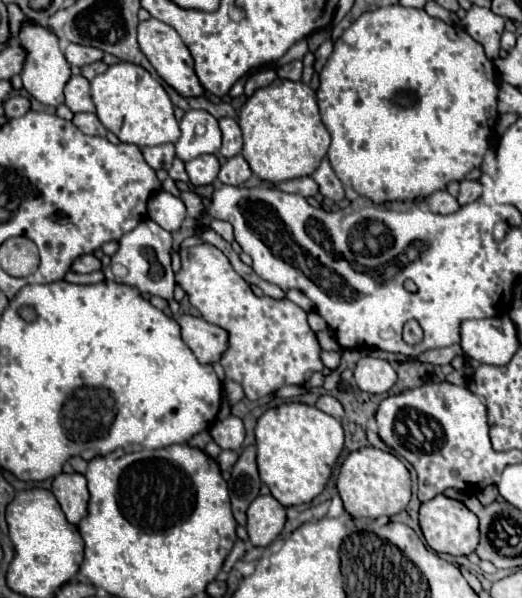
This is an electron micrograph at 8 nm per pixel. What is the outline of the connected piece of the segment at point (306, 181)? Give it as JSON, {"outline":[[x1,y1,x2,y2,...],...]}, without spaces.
{"outline":[[310,176,282,182,282,184,278,184,278,188,280,188,282,192,300,194,300,196,304,196,304,198,308,198,308,196,316,196,316,194,318,194,318,184,316,184]]}

